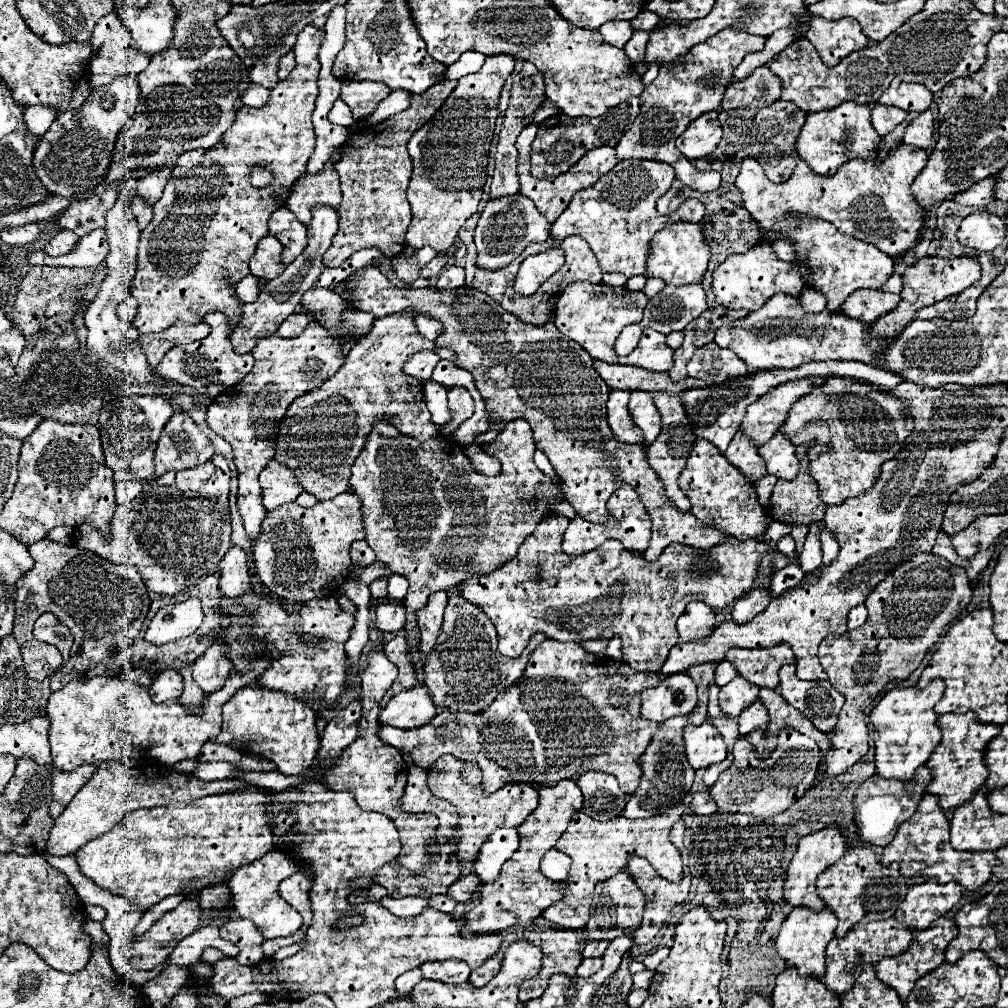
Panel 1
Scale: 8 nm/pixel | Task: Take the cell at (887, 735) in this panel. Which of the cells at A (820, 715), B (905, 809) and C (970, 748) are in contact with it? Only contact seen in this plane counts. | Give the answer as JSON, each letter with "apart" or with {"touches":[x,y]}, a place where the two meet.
{"A":"apart","B":{"touches":[900,779]},"C":{"touches":[938,742]}}

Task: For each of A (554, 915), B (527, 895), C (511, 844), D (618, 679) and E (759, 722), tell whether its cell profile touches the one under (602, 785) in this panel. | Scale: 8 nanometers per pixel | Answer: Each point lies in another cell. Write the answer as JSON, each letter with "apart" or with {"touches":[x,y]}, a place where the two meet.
{"A":{"touches":[597,819]},"B":{"touches":[581,794]},"C":"apart","D":{"touches":[610,775]},"E":"apart"}

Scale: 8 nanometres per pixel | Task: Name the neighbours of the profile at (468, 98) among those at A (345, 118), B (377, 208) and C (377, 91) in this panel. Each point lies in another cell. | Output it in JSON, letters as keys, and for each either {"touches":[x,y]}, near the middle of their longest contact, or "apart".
{"A":"apart","B":{"touches":[412,164]},"C":"apart"}

